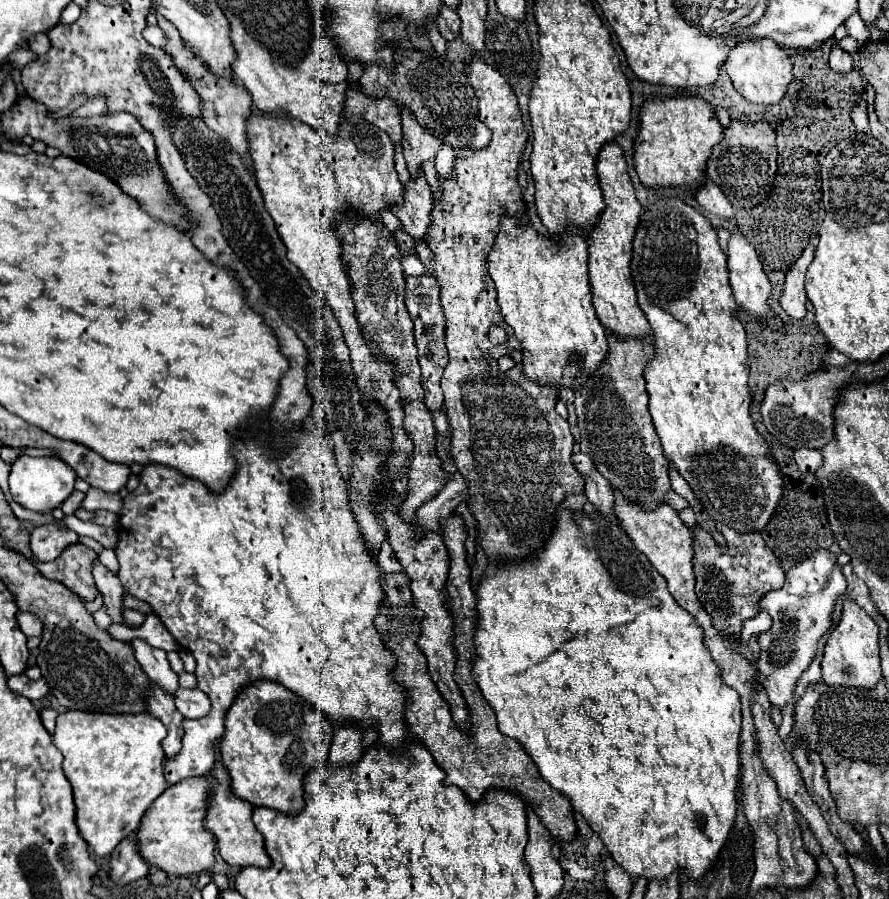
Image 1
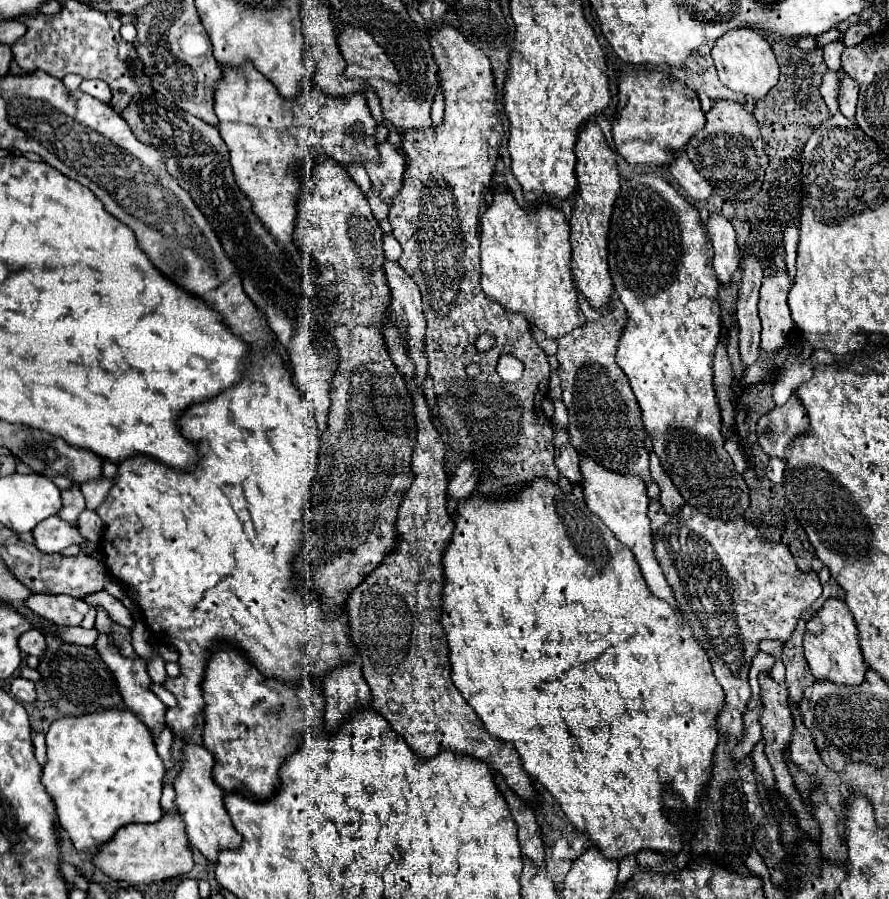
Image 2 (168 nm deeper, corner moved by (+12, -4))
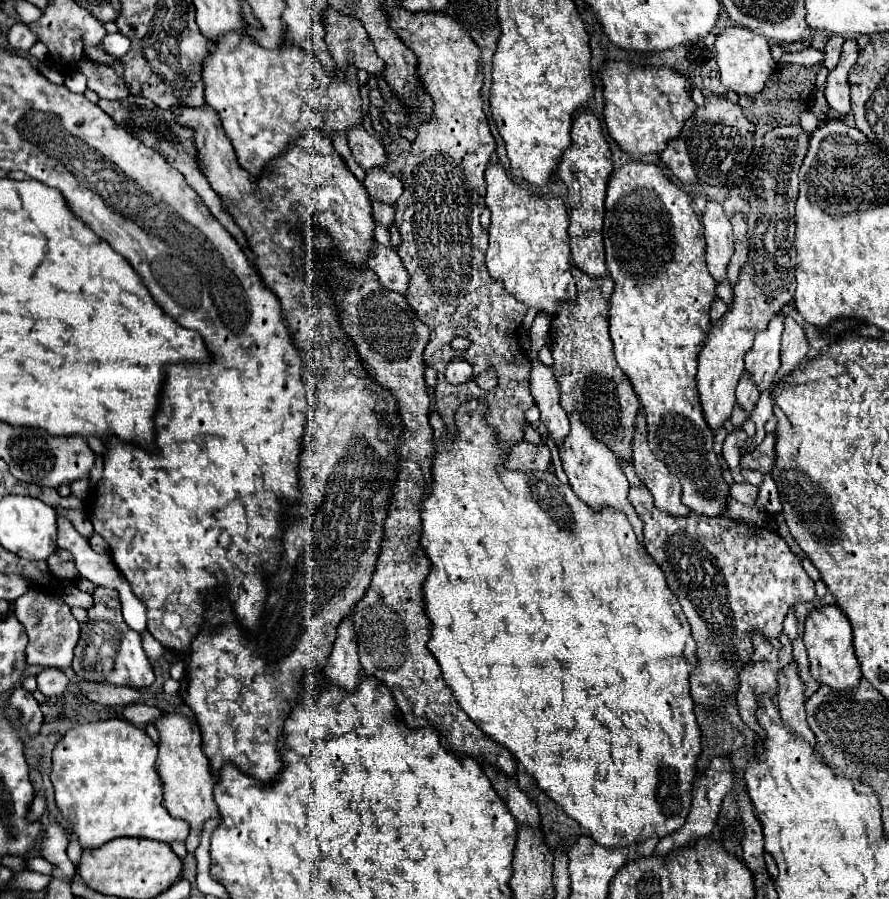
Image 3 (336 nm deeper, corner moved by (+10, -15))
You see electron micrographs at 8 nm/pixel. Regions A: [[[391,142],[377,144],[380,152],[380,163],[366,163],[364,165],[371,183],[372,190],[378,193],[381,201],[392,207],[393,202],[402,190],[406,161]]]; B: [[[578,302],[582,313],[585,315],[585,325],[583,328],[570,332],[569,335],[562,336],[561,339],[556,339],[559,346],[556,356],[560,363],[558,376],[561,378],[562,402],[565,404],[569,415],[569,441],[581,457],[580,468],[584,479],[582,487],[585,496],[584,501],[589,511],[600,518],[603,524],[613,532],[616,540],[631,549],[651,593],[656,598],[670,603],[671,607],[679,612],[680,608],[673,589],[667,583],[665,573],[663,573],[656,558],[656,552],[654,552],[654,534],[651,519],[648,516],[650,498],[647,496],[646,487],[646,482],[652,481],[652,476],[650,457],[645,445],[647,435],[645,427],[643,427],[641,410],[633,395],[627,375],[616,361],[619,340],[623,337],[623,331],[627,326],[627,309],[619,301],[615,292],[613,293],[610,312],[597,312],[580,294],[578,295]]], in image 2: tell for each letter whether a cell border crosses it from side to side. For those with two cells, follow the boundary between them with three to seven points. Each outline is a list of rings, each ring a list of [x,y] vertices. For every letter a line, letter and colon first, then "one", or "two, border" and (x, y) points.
A: one
B: two, border (581, 458), (594, 459), (604, 467), (617, 473), (636, 475), (645, 483)

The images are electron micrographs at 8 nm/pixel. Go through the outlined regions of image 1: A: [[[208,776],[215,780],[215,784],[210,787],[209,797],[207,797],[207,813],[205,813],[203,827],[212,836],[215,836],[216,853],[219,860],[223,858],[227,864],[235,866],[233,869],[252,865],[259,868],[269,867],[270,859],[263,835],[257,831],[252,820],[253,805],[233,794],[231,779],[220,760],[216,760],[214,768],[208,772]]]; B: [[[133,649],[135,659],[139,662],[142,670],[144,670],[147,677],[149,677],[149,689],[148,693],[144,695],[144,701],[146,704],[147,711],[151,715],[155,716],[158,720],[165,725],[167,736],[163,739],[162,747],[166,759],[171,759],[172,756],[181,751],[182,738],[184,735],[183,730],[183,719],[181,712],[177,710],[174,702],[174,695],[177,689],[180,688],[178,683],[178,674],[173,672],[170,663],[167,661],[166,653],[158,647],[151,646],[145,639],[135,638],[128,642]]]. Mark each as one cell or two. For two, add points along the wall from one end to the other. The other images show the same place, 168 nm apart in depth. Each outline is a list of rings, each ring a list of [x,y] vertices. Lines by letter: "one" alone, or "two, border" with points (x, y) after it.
A: one
B: two, border (150, 682), (153, 681), (173, 695)

